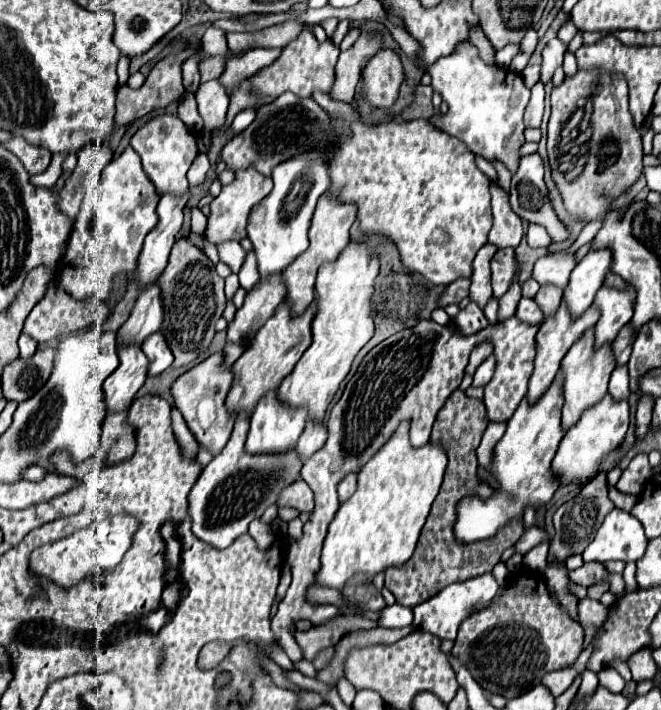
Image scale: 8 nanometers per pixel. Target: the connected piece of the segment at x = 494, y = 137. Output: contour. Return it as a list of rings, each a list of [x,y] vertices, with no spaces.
[[[463,41],[453,53],[439,57],[435,63],[427,65],[425,71],[431,75],[431,87],[449,103],[449,111],[433,119],[435,127],[461,139],[473,153],[487,157],[489,161],[501,159],[511,171],[519,163],[519,147],[523,139],[523,111],[529,101],[529,89],[523,85],[515,71],[505,67],[491,67],[483,63],[477,49]]]

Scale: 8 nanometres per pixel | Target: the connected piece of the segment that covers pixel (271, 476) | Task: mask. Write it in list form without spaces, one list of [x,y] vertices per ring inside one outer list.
[[[241,413],[239,419],[235,419],[235,427],[225,449],[201,471],[189,493],[189,517],[193,523],[191,529],[201,541],[217,549],[225,549],[233,543],[233,539],[247,533],[249,523],[261,517],[263,511],[275,503],[279,487],[291,479],[299,479],[299,471],[303,467],[303,463],[295,459],[295,451],[289,451],[287,455],[275,455],[275,459],[269,455],[247,455],[243,451],[247,427],[249,417]]]

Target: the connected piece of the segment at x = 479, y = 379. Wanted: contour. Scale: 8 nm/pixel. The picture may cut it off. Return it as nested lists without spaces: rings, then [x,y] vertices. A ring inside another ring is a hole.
[[[487,357],[487,359],[477,367],[477,371],[475,371],[475,375],[473,375],[473,387],[485,387],[485,385],[491,381],[493,373],[495,373],[495,359],[493,359],[493,357]]]

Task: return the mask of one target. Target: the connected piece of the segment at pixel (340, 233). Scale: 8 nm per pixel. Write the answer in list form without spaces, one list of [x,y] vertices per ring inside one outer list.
[[[327,193],[327,195],[323,195],[323,197],[317,201],[315,215],[313,215],[311,227],[309,227],[309,247],[307,247],[307,251],[303,251],[303,253],[281,273],[281,279],[283,279],[285,287],[287,287],[285,303],[289,305],[293,317],[301,315],[301,313],[311,305],[311,301],[315,299],[315,275],[317,275],[317,269],[319,269],[323,263],[335,261],[335,259],[341,255],[341,251],[349,245],[349,227],[351,227],[353,221],[355,221],[355,213],[357,213],[357,207],[355,207],[355,205],[339,203],[339,201],[335,199],[335,193]]]

